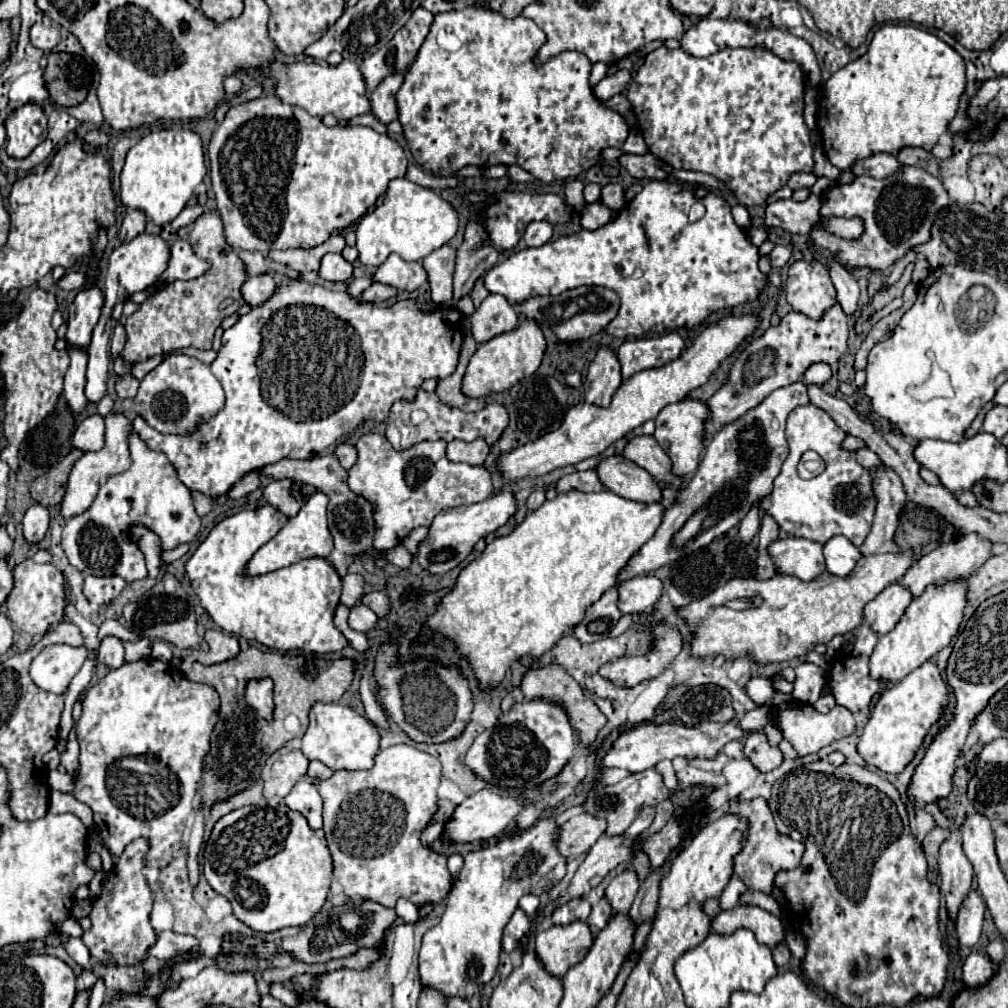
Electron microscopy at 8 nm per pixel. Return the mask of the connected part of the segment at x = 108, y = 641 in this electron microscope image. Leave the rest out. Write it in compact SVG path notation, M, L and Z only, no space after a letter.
M105 638L101 642L101 650L99 650L99 662L105 664L107 668L119 668L125 664L123 658L123 644L119 638Z

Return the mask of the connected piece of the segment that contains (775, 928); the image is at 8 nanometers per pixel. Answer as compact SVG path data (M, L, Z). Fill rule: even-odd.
M735 906L731 910L721 910L711 922L711 930L717 934L733 934L737 928L749 928L757 942L769 948L775 948L785 938L781 920L759 906Z

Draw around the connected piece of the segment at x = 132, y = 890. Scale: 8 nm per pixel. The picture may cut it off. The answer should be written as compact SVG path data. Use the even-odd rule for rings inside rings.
M139 838L137 842L131 842L127 850L117 860L115 868L107 874L103 892L95 898L93 910L91 910L91 930L83 934L83 942L89 948L91 956L101 962L111 962L115 966L135 966L145 958L147 950L157 940L155 930L149 924L149 914L153 906L153 896L149 890L149 884L143 876L143 858L147 850L145 838Z

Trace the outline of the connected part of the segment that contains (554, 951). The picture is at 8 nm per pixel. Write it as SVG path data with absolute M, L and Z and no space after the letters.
M571 922L567 926L551 926L549 930L537 932L535 952L543 968L563 978L565 972L579 964L593 944L591 930L585 922Z

